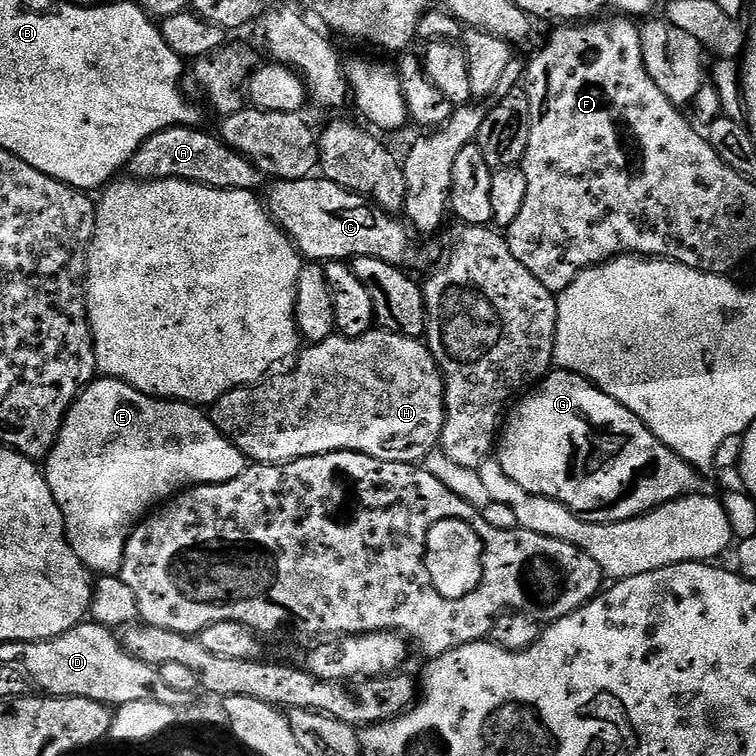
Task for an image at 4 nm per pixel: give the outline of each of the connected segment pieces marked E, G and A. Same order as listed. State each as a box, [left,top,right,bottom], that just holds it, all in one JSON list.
[[42,378,245,576],[498,370,705,524],[126,126,266,192]]

